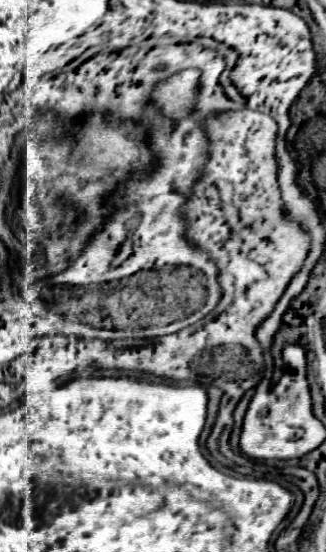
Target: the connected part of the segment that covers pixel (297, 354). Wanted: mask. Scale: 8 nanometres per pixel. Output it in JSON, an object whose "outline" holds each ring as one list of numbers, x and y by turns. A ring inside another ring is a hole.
{"outline":[[291,344,291,346,285,346,283,350,283,362,289,366,289,372,295,372,295,362,301,362,305,356,305,350,297,344]]}

